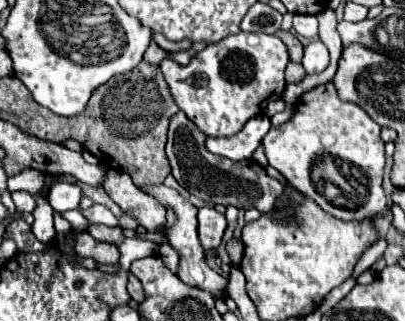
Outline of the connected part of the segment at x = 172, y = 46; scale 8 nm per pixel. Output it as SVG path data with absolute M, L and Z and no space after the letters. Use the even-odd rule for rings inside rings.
M156 33L154 35L154 41L158 43L158 47L162 47L164 51L168 51L168 53L176 53L176 51L186 51L186 49L190 49L192 47L192 41L190 39L184 39L184 41L170 41L170 39L166 39L164 35L160 35L160 33Z

